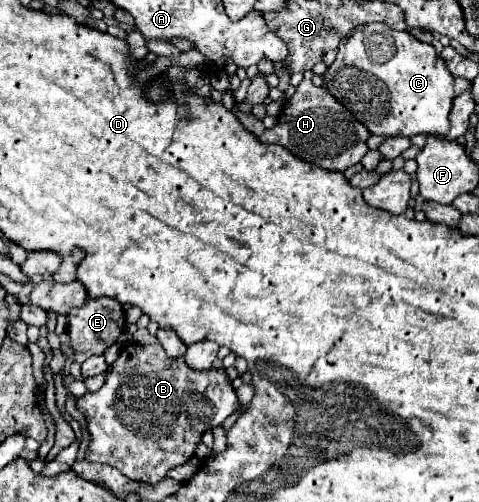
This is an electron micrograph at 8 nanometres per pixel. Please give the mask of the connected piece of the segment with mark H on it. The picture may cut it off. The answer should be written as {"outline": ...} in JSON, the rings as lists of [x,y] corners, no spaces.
{"outline":[[[312,70],[304,72],[304,80],[296,86],[294,96],[284,102],[278,124],[272,130],[266,130],[260,140],[264,144],[280,144],[300,160],[316,164],[324,170],[344,172],[360,162],[368,152],[366,138],[370,132],[328,90],[314,86],[312,76]]]}

